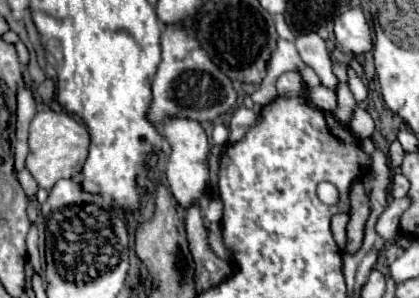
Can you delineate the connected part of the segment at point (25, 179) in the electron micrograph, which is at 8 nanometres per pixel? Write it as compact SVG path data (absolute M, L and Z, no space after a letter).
M26 169L18 171L18 173L16 173L16 177L18 177L18 181L20 181L20 185L22 185L24 193L26 193L26 197L28 197L28 199L32 199L32 197L36 195L36 191L38 191L38 183L34 181L34 177L32 177Z

